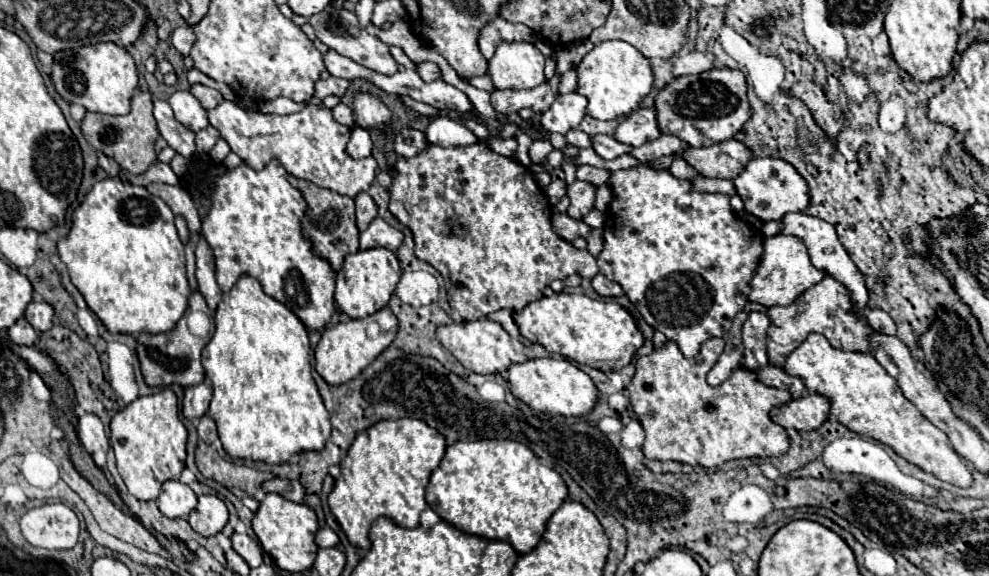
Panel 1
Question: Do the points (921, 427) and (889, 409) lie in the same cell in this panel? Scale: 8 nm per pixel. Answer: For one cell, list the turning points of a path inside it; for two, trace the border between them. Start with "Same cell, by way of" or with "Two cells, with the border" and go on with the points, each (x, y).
Same cell, by way of (901, 421)

